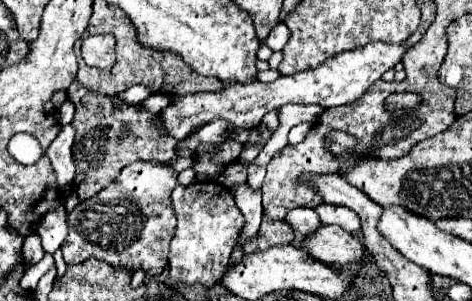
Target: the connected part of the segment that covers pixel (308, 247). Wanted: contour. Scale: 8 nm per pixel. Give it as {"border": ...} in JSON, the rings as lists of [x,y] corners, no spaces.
{"border":[[[321,225],[319,231],[301,241],[301,249],[313,259],[329,265],[349,265],[363,259],[361,241],[337,225]]]}

